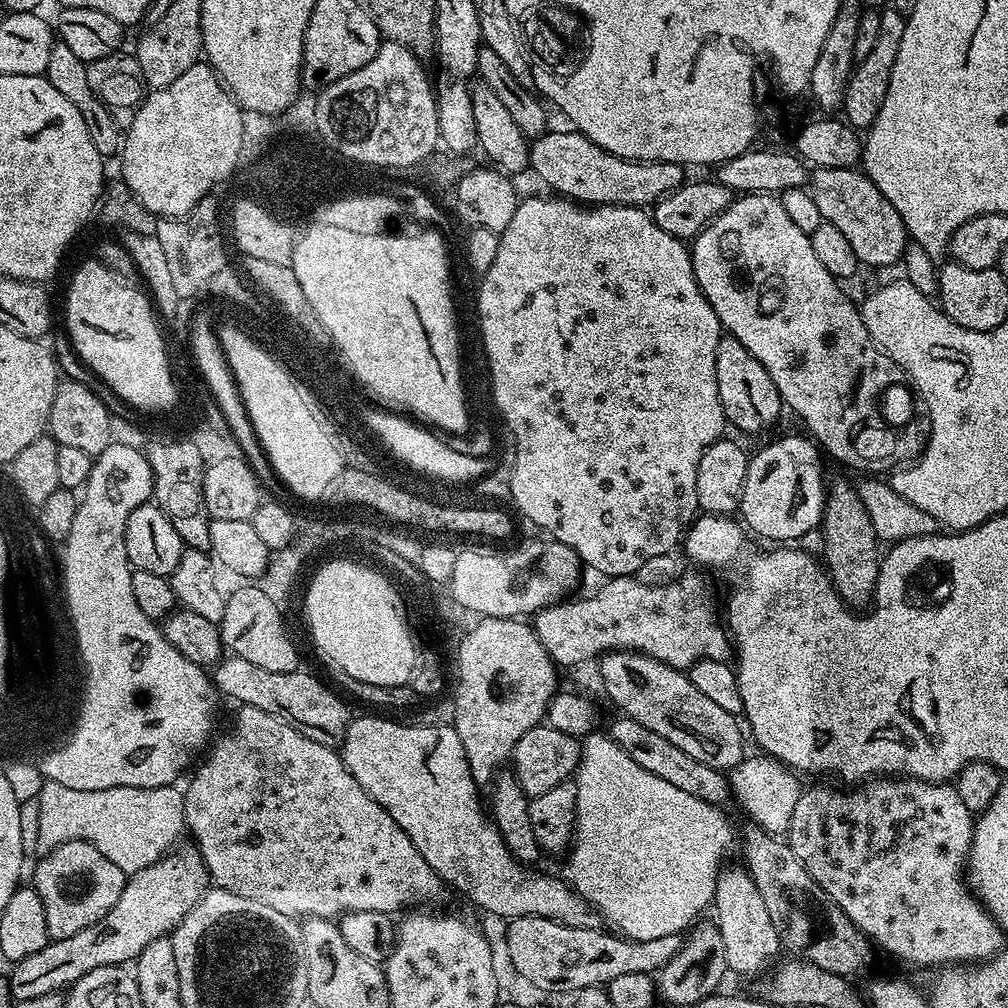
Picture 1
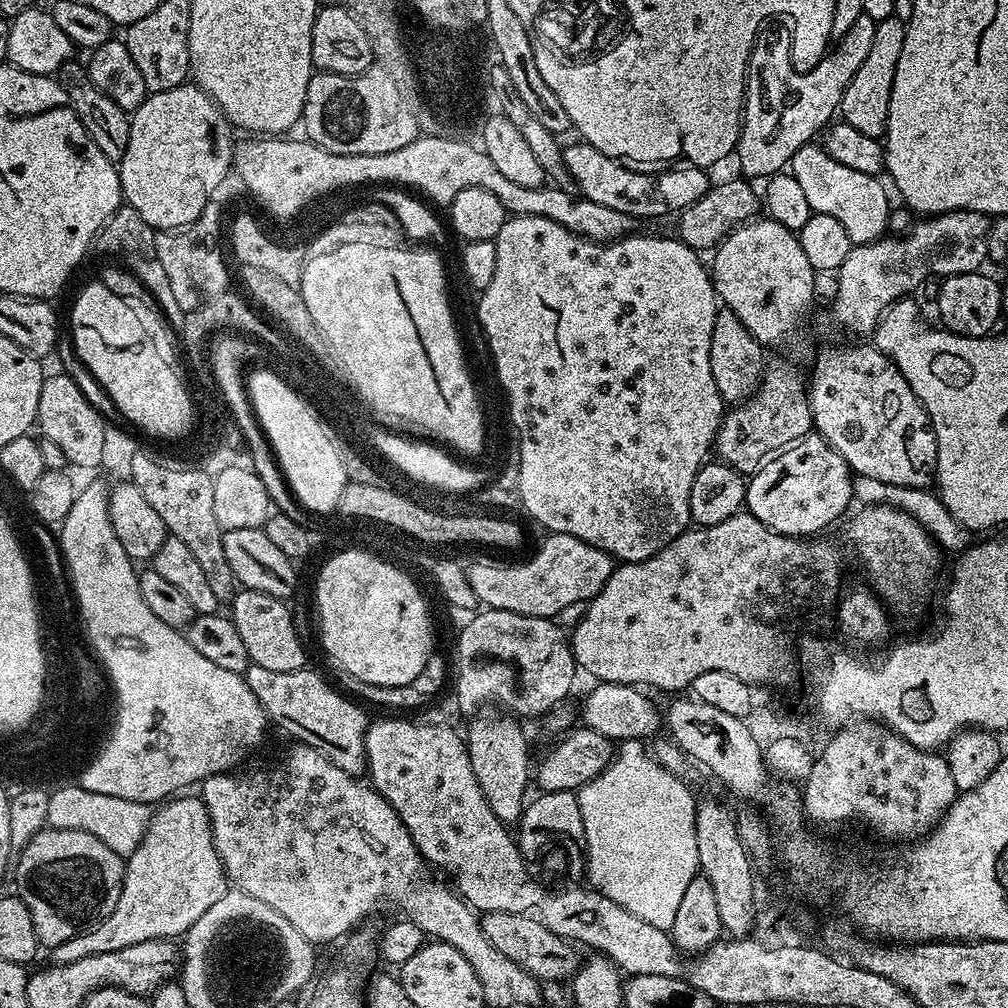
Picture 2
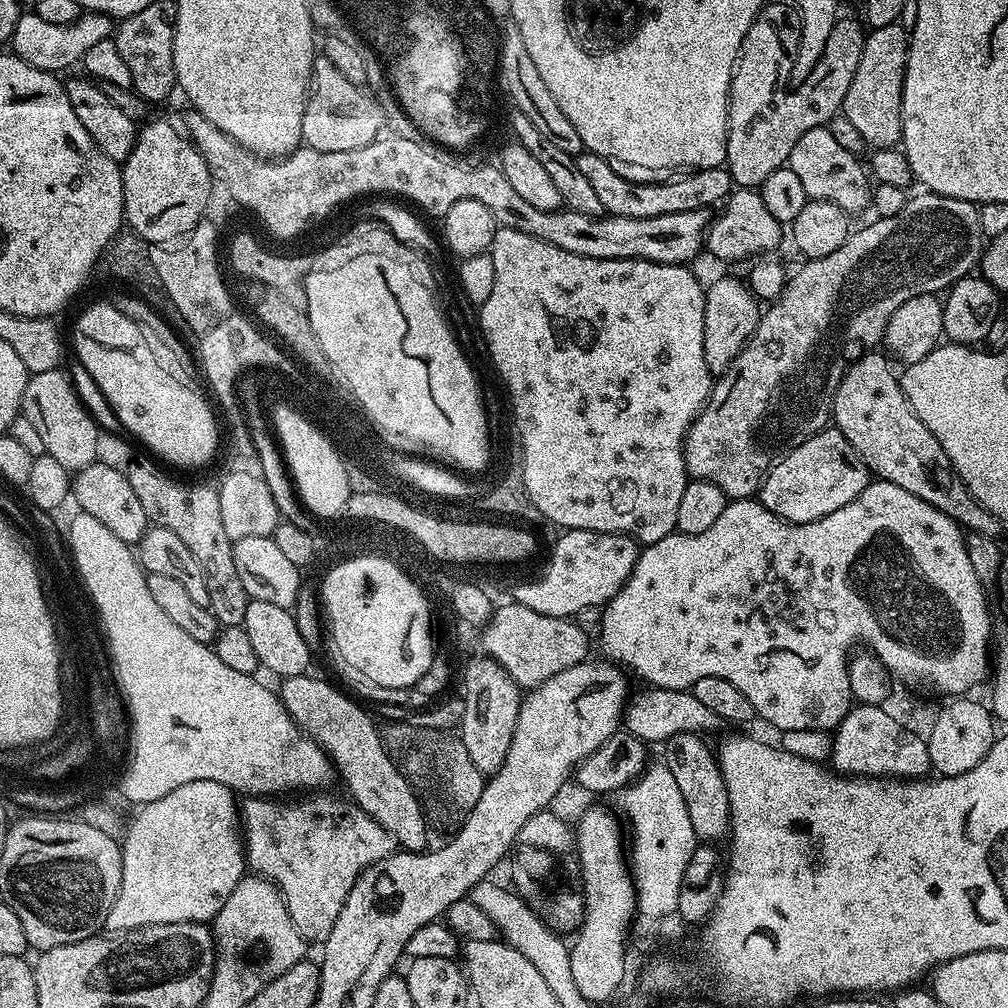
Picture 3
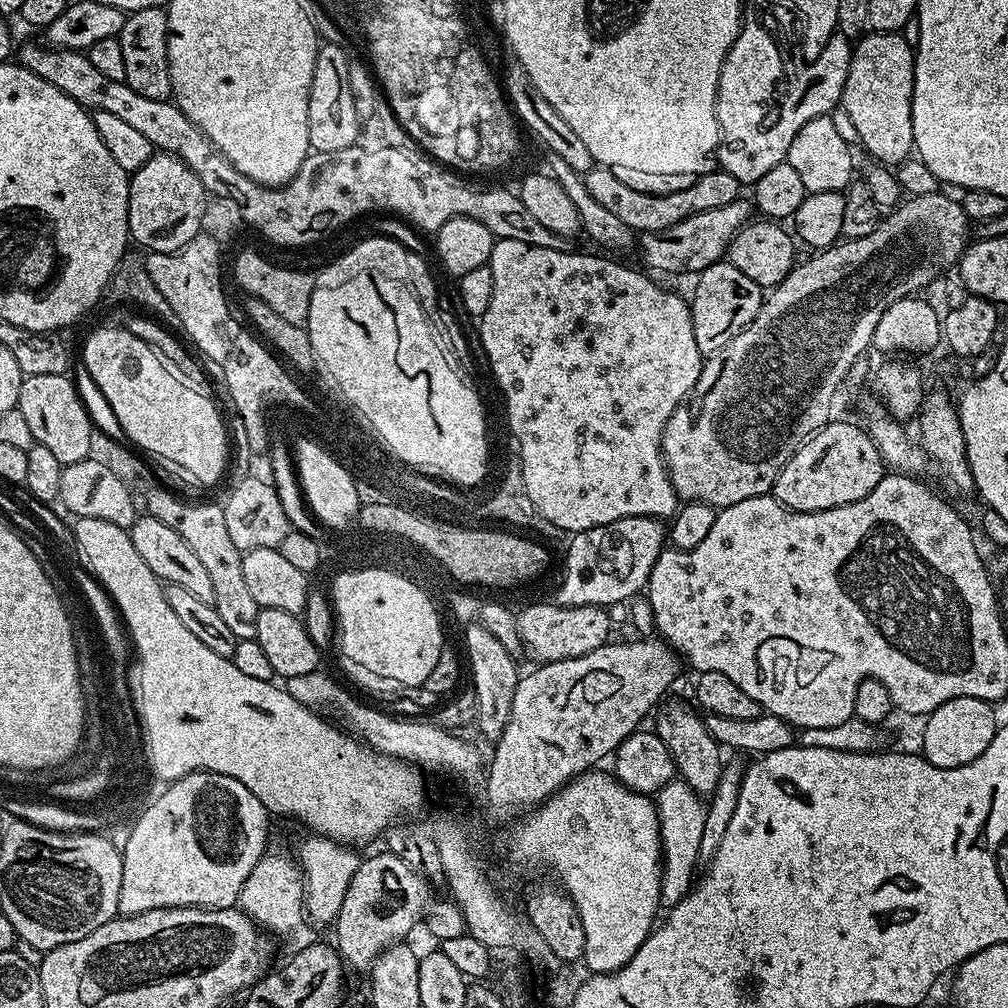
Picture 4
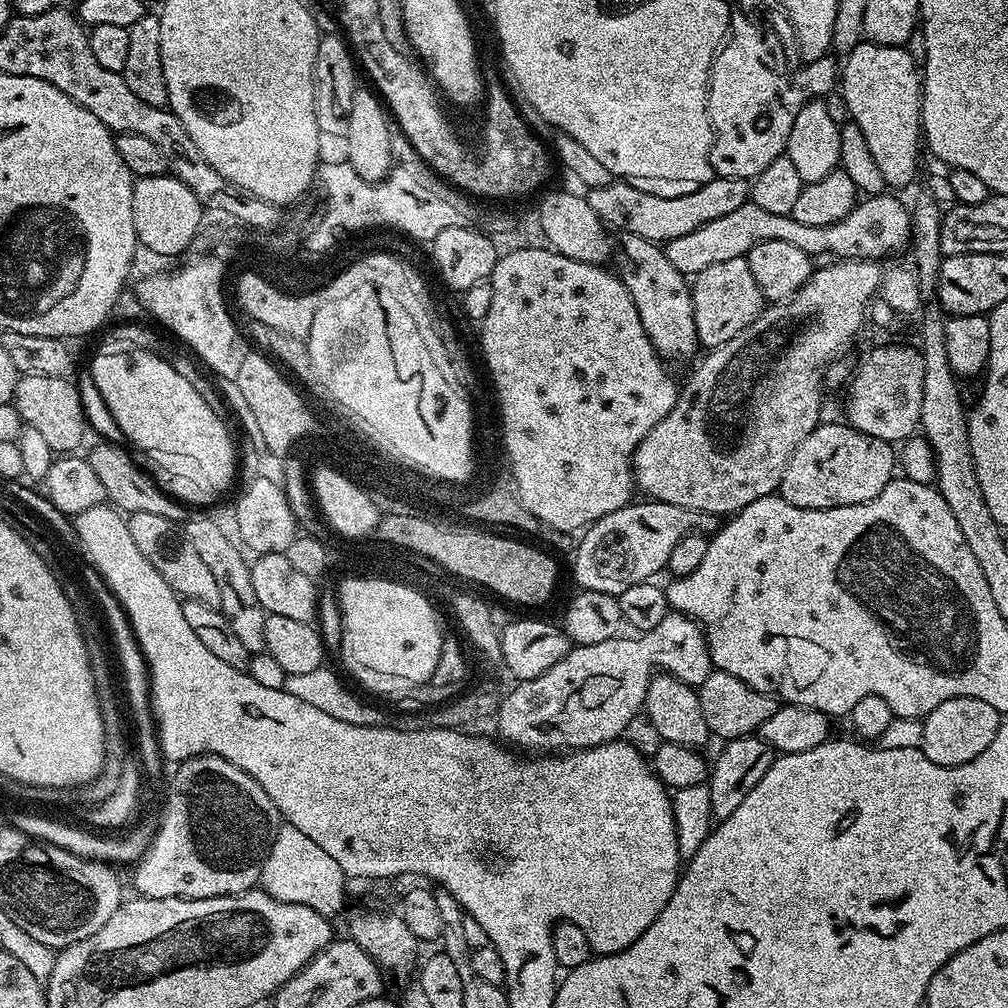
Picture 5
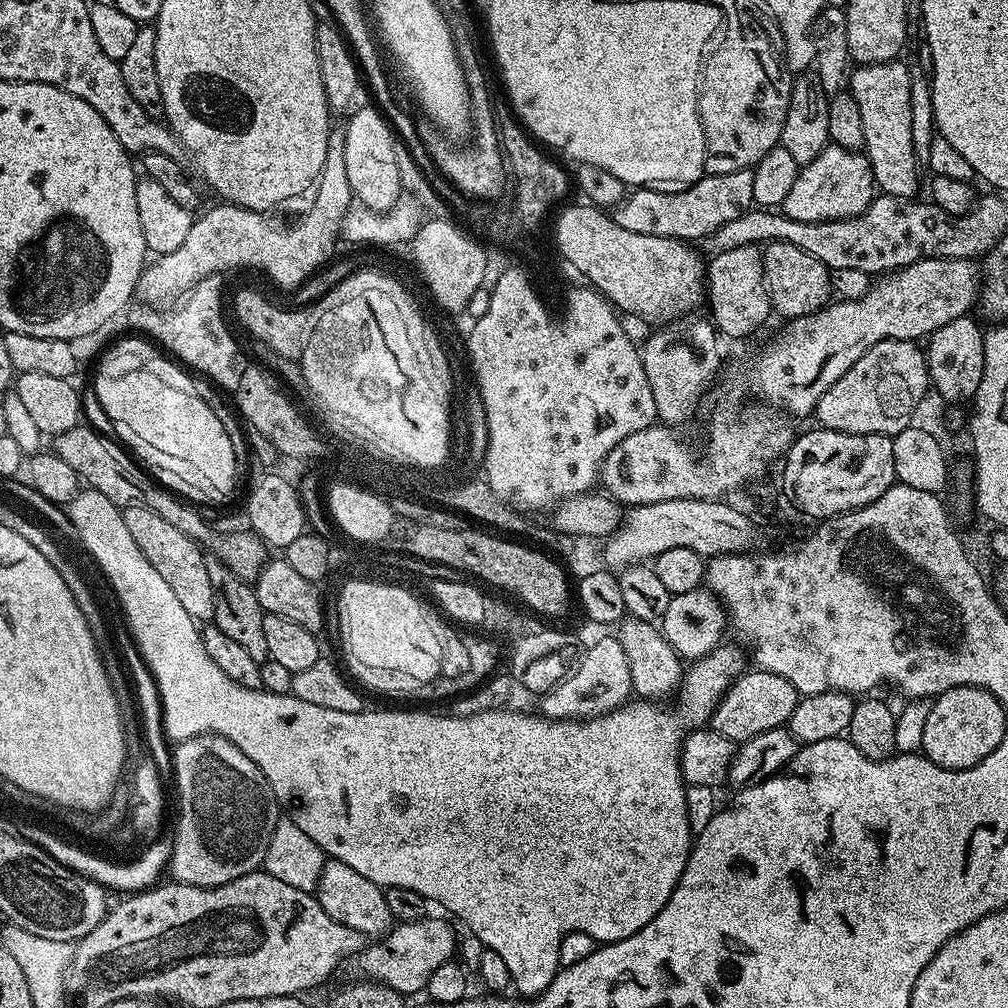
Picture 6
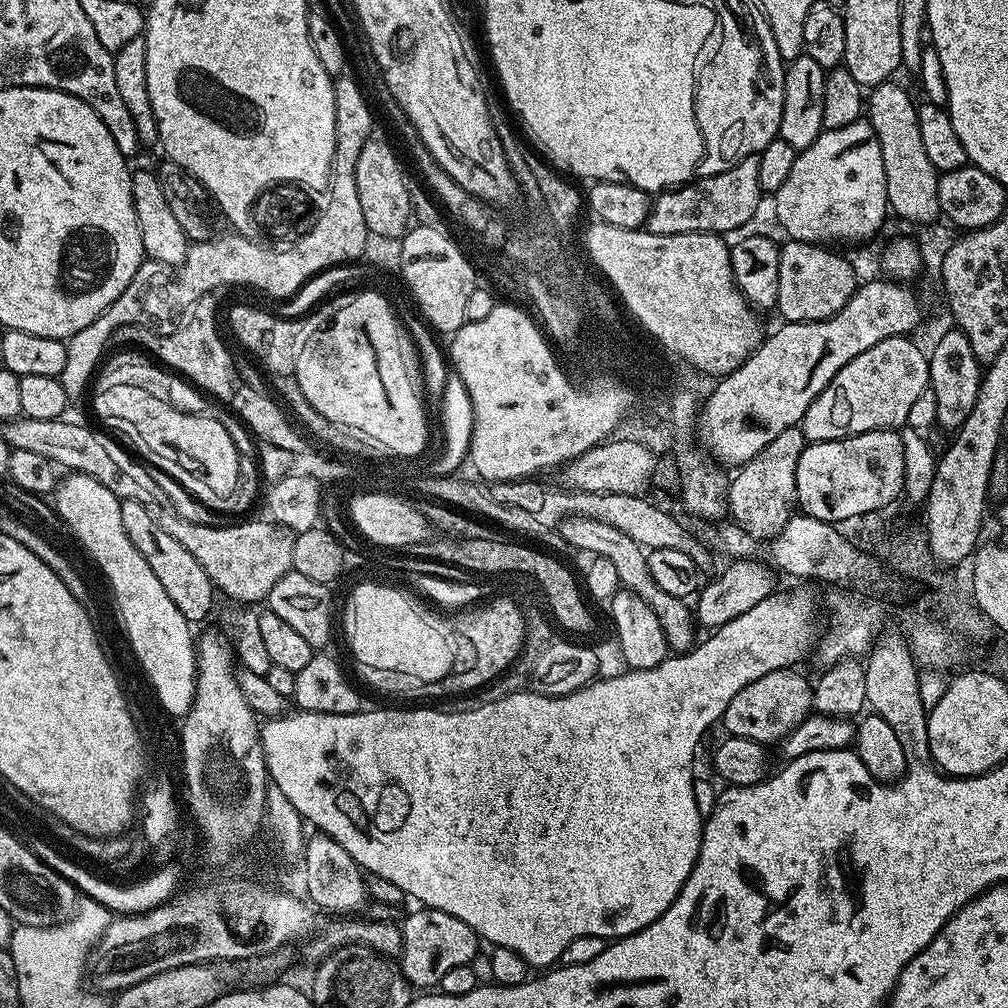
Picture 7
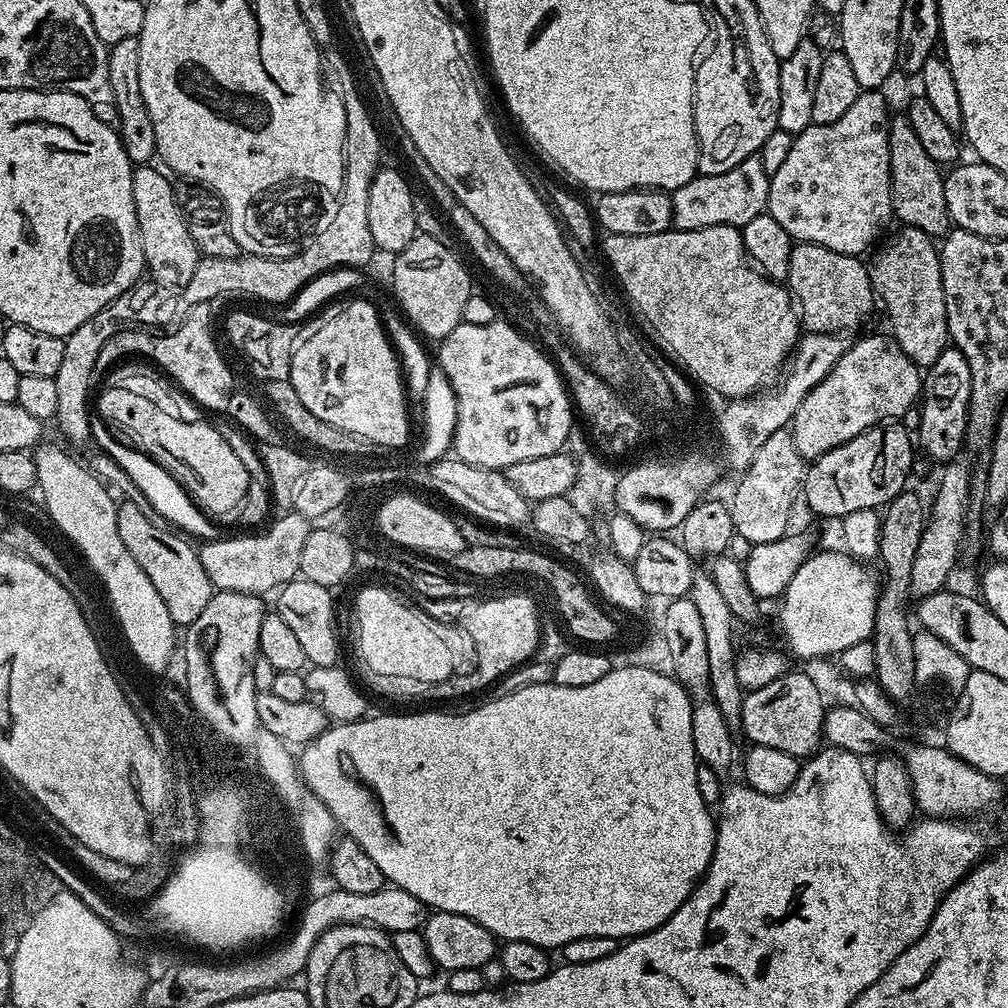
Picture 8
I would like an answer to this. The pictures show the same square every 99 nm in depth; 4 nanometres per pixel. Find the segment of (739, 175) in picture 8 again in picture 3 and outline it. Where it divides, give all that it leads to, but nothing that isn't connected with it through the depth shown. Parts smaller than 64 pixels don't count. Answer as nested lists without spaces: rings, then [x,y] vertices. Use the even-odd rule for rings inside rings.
[[[587,150],[575,157],[574,162],[590,182],[594,195],[602,201],[604,211],[609,216],[658,218],[658,214],[679,214],[681,210],[702,210],[703,208],[712,210],[727,200],[734,188],[732,176],[724,166],[698,168],[687,174],[677,175],[680,176],[677,180],[660,180],[657,184],[643,184],[640,180],[627,180],[620,173],[623,171],[613,161]]]

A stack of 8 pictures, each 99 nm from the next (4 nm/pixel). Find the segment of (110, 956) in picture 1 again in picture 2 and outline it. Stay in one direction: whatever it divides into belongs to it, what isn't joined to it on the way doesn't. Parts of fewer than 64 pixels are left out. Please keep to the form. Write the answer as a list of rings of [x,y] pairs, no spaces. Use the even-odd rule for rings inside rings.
[[[196,794],[177,795],[155,809],[142,842],[127,857],[122,890],[112,913],[96,927],[51,949],[51,959],[69,964],[94,954],[126,950],[137,942],[183,937],[229,891],[230,881],[214,846],[204,801]]]

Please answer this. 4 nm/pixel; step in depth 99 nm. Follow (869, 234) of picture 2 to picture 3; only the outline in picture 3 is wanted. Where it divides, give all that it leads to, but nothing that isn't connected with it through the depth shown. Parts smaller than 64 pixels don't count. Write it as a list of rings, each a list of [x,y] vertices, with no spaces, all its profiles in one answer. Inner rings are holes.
[[[825,126],[806,130],[806,134],[802,134],[798,142],[794,142],[794,150],[790,150],[786,167],[794,170],[794,175],[802,181],[809,200],[834,202],[834,206],[838,206],[843,212],[855,214],[864,207],[868,208],[873,199],[869,173],[865,165],[863,168],[860,163],[857,156],[850,154],[850,150],[845,150]]]

